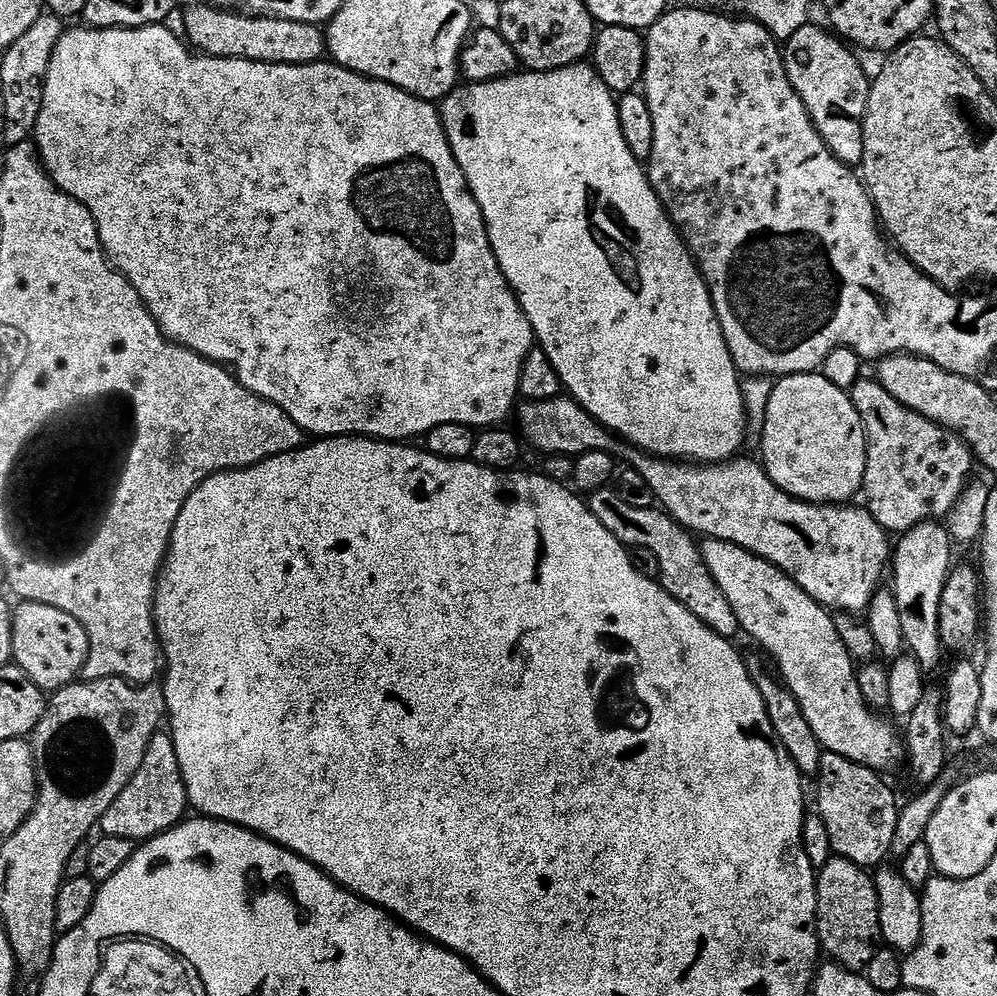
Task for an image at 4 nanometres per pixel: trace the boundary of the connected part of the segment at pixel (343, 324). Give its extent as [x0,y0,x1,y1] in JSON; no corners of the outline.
[34,24,534,442]

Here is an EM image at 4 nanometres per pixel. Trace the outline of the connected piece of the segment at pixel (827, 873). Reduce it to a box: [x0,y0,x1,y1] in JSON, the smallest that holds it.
[816,858,878,972]

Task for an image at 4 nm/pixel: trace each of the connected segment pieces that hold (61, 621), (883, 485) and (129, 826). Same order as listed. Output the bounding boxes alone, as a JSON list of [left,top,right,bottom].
[[12,602,88,694],[850,379,974,534],[98,734,189,842]]

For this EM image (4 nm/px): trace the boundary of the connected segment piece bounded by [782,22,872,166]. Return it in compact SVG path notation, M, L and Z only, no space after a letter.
M807 23L783 45L782 55L786 74L798 94L798 98L802 98L814 126L820 131L820 137L828 143L829 150L842 163L856 166L864 158L864 115L868 105L868 95L872 89L870 76L864 73L859 58L854 54L856 52L847 43L841 42L831 31L828 33L823 32L820 28L815 28L814 24Z

